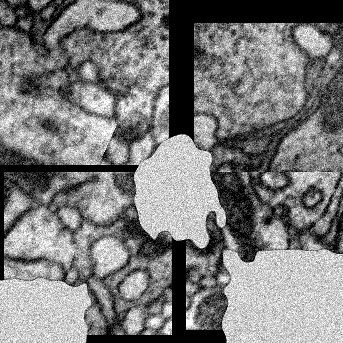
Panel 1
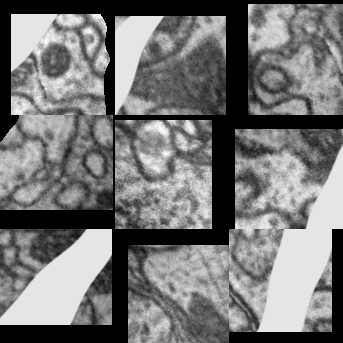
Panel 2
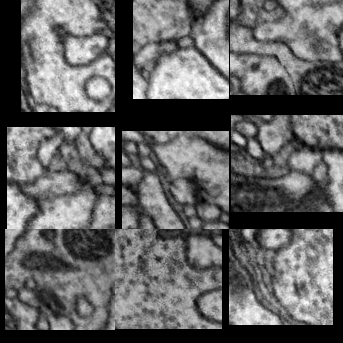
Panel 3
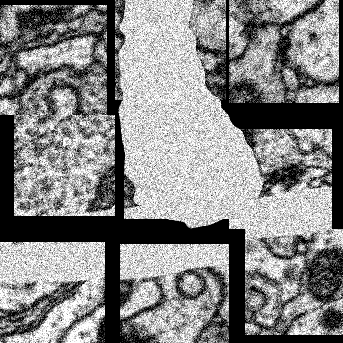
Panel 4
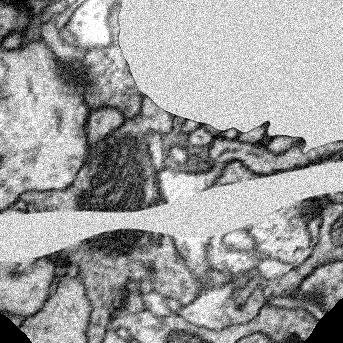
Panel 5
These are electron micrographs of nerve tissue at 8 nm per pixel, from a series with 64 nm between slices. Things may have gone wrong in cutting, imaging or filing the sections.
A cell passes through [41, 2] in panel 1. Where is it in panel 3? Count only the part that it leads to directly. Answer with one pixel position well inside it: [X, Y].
[207, 211]

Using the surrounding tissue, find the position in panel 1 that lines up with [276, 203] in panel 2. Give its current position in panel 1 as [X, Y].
[94, 118]

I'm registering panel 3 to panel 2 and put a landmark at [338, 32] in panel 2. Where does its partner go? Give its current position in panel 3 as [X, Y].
[238, 0]

